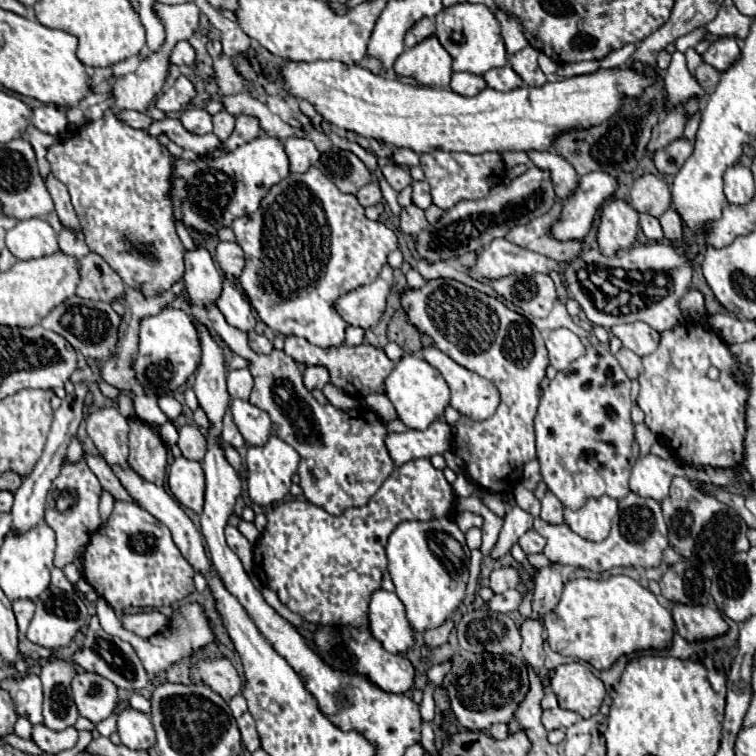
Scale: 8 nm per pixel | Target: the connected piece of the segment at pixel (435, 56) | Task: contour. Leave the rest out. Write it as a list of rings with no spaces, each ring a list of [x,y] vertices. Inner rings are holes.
[[[435,35],[423,39],[411,49],[405,49],[393,67],[395,75],[413,77],[421,85],[449,87],[451,81],[451,57],[445,53]]]

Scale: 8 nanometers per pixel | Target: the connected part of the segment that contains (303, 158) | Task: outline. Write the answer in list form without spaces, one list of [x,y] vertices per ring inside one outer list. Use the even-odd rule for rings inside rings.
[[[289,137],[285,141],[285,151],[289,155],[291,173],[305,173],[321,157],[321,153],[309,137]]]

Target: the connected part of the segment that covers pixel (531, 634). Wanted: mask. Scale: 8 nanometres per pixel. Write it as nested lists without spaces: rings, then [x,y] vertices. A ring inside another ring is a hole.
[[[527,617],[521,623],[521,637],[523,637],[523,647],[521,647],[521,655],[529,661],[529,665],[533,665],[533,669],[537,669],[537,673],[543,673],[543,627],[537,619]]]

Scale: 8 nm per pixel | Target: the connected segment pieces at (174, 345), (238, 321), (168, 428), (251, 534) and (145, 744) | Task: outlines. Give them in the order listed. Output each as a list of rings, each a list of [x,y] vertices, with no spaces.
[[[163,309],[159,315],[145,317],[139,331],[139,351],[133,361],[135,377],[149,397],[161,397],[181,387],[195,373],[201,357],[199,337],[193,319],[181,309]]]
[[[223,277],[223,291],[217,299],[217,307],[221,309],[221,313],[225,315],[229,325],[233,325],[241,331],[249,331],[255,327],[255,317],[253,317],[249,301],[233,285],[233,281],[229,277]]]
[[[171,421],[166,422],[160,427],[160,435],[163,441],[167,443],[169,447],[176,445],[178,441],[178,431]]]
[[[242,519],[238,525],[238,529],[252,544],[257,543],[259,537],[261,537],[261,533],[257,531],[257,528],[253,522],[247,522]]]
[[[123,709],[117,715],[117,733],[129,749],[149,749],[153,745],[153,725],[149,717],[137,709]]]

